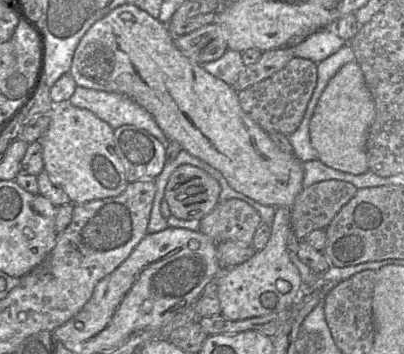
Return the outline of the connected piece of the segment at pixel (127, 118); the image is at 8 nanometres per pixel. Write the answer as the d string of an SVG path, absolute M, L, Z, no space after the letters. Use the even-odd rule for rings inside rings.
M77 86L69 100L72 105L95 114L113 130L123 125L134 125L145 129L165 145L169 142L153 116L124 94Z

